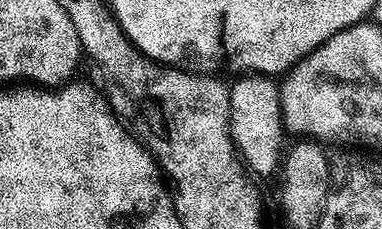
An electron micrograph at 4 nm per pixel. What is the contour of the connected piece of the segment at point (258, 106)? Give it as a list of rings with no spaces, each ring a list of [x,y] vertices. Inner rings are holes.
[[[244,72],[237,78],[240,79],[228,86],[232,139],[236,142],[236,149],[239,150],[241,159],[253,171],[272,170],[275,166],[276,170],[282,162],[280,145],[286,139],[284,121],[280,117],[280,87],[277,79],[255,72]]]

